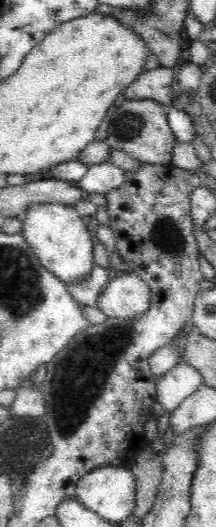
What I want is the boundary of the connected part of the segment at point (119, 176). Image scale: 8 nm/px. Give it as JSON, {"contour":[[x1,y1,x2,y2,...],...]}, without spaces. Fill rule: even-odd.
{"contour":[[108,161,89,165,84,176,74,183,88,193,106,194,109,190,118,188,124,182,124,179,124,170]]}

